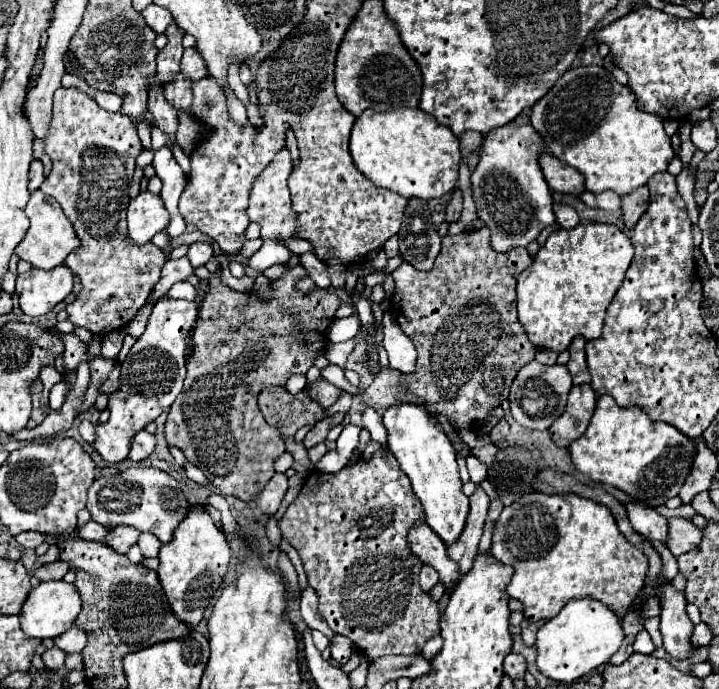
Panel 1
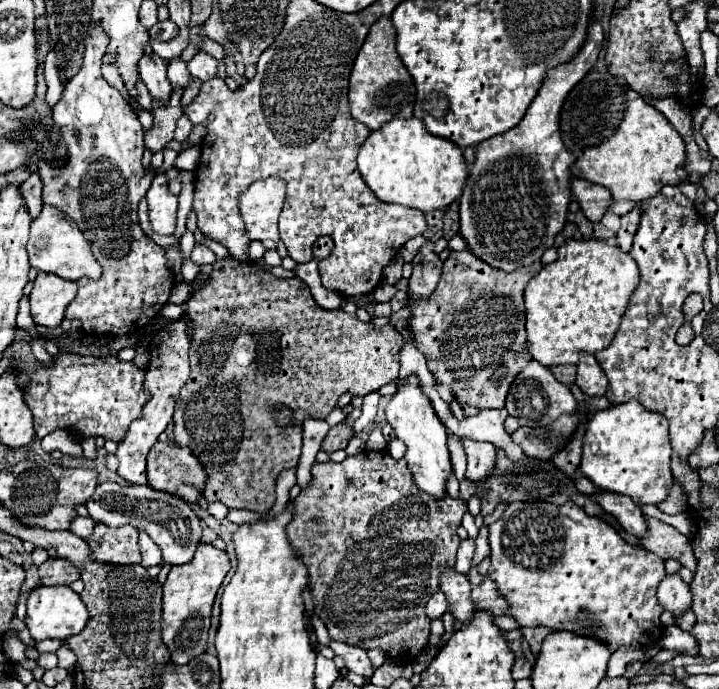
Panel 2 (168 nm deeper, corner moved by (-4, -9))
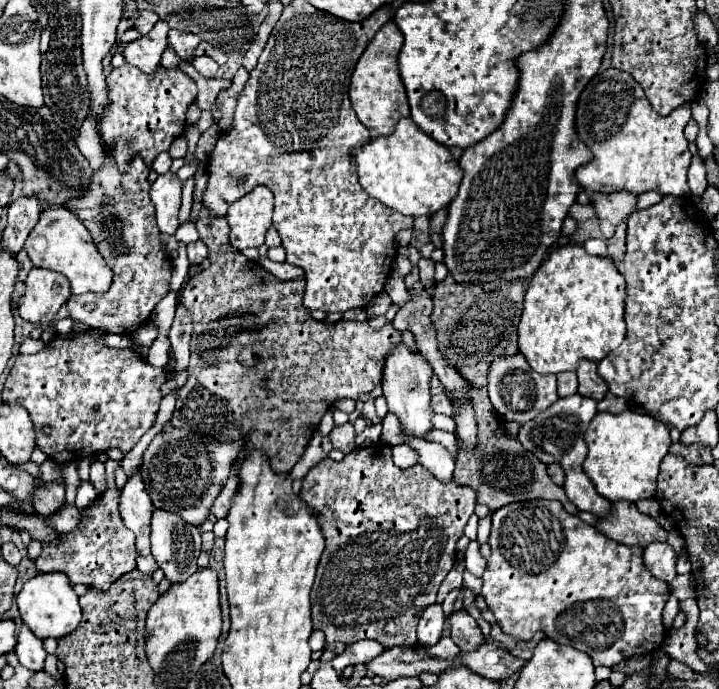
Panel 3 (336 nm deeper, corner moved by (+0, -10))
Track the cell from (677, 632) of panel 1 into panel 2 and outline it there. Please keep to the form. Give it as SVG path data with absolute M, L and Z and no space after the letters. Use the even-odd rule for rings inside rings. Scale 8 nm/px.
M666 574L658 586L658 602L674 612L674 616L678 618L680 614L684 614L690 604L692 604L692 594L688 584L682 582L680 574Z

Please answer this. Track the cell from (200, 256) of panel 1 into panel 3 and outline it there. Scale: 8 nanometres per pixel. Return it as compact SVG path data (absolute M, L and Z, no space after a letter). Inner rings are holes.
M202 241L188 243L188 259L192 265L200 265L208 257L208 247Z

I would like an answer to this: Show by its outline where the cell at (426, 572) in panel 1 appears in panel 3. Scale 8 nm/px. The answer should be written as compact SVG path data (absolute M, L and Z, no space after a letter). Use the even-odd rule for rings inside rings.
M438 603L428 605L418 621L418 643L420 645L430 645L436 643L442 637L444 629L444 613Z

